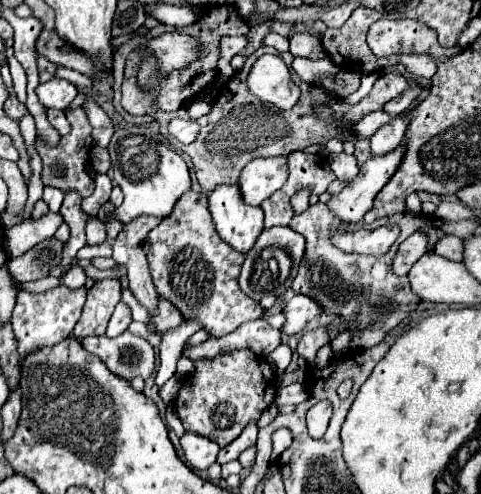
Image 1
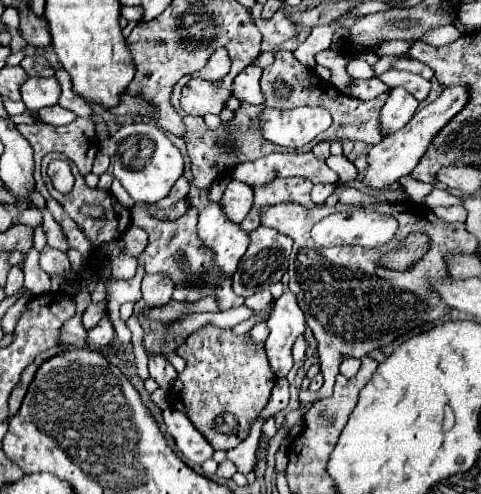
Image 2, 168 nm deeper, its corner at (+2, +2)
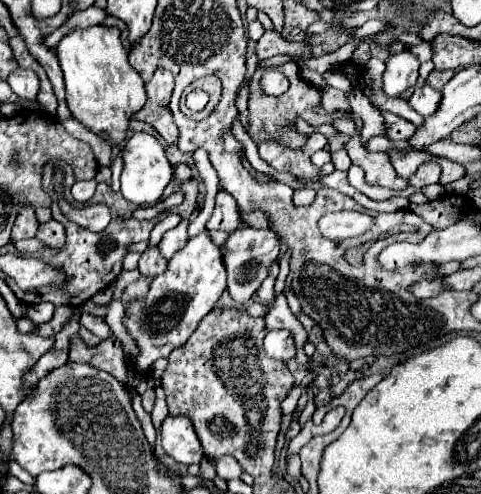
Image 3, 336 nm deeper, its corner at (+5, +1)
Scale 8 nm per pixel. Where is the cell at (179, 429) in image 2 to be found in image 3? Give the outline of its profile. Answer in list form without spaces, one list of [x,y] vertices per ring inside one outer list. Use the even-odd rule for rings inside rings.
[[[167,417],[161,429],[161,443],[169,457],[173,457],[177,463],[193,465],[201,463],[203,449],[199,445],[199,439],[195,435],[193,423],[189,417]]]

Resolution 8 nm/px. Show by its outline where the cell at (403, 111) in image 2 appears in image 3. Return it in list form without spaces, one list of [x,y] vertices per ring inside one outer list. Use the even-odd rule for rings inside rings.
[[[409,49],[391,55],[387,59],[387,69],[383,73],[383,91],[389,97],[399,97],[407,87],[415,85],[419,77],[417,71],[419,71],[419,59]]]

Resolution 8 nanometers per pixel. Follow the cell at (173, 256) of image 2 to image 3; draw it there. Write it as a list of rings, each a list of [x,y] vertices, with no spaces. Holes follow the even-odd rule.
[[[181,221],[177,227],[165,231],[161,243],[159,243],[159,251],[165,259],[171,259],[175,251],[179,251],[181,247],[185,247],[185,241],[187,241],[187,225],[189,221]]]

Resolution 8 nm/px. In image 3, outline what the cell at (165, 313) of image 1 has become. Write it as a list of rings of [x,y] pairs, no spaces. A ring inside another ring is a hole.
[[[149,247],[141,253],[141,259],[139,259],[139,271],[143,275],[149,275],[149,277],[157,277],[161,275],[163,271],[167,269],[167,261],[165,257],[161,257],[159,249],[157,247]]]

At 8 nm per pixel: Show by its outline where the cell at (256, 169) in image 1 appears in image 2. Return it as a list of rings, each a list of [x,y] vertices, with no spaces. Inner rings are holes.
[[[230,180],[220,204],[230,220],[242,222],[252,208],[252,198],[254,198],[254,188],[248,182]]]

